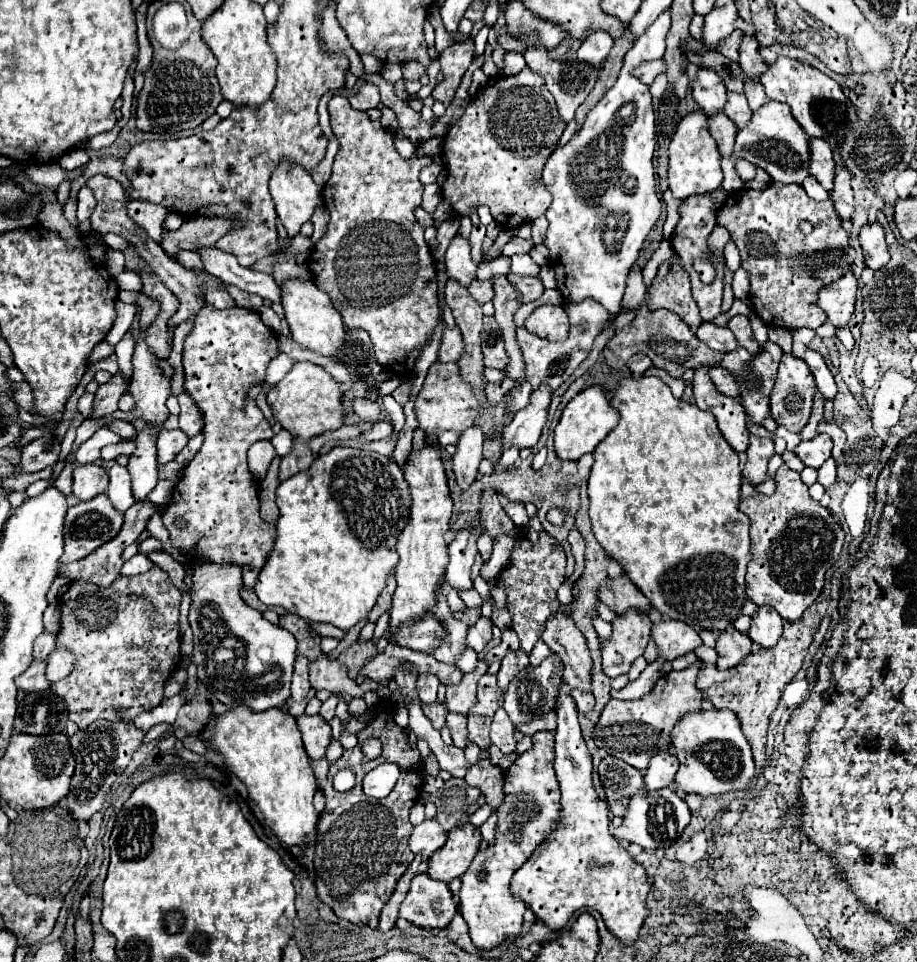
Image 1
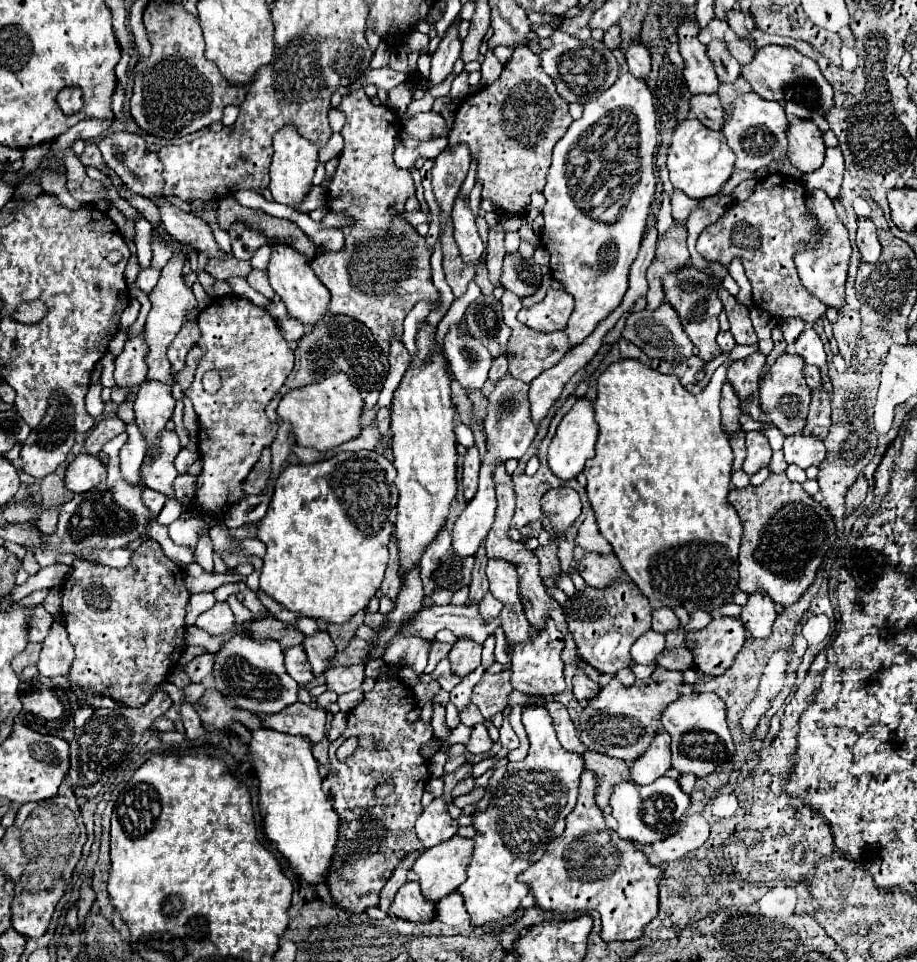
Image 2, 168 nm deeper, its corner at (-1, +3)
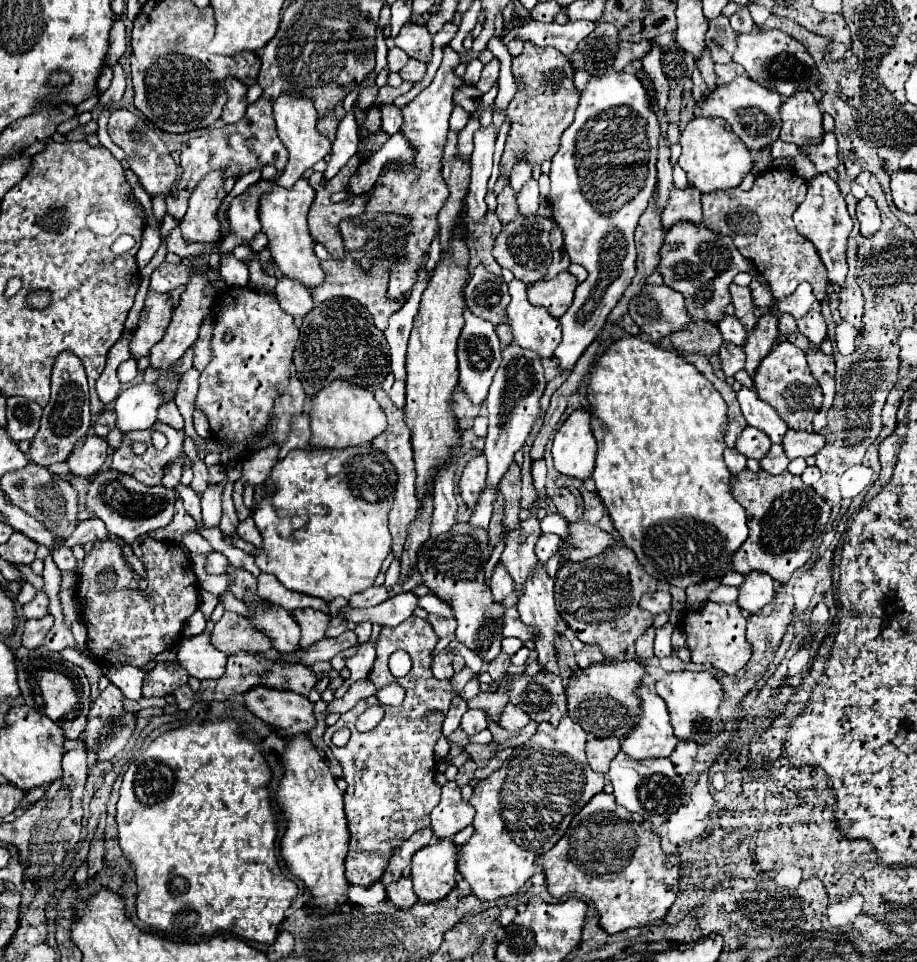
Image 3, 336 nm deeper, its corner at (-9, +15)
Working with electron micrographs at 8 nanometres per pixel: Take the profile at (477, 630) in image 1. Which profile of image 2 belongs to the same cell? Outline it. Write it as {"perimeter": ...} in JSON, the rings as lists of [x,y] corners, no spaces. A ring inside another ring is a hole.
{"perimeter":[[[487,592],[487,594],[483,596],[483,600],[479,602],[479,612],[481,612],[481,616],[487,618],[487,620],[493,620],[495,616],[499,616],[501,608],[503,608],[503,604],[499,604],[499,600],[491,596],[491,592]]]}

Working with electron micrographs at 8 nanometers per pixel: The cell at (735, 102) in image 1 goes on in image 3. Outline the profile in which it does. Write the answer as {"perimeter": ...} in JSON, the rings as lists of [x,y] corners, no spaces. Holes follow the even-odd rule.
{"perimeter":[[[731,62],[731,64],[725,64],[725,66],[715,66],[715,74],[719,76],[719,82],[721,84],[729,84],[735,76],[741,76],[743,74],[743,68],[739,66],[739,64],[735,64],[735,62]]]}

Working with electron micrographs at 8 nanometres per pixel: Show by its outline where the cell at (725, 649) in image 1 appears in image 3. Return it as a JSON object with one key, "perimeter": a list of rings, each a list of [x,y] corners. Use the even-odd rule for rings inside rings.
{"perimeter":[[[707,602],[695,612],[687,612],[683,618],[683,632],[687,634],[687,648],[695,664],[711,664],[727,674],[735,674],[751,658],[751,648],[745,638],[747,618],[737,604],[715,604]]]}

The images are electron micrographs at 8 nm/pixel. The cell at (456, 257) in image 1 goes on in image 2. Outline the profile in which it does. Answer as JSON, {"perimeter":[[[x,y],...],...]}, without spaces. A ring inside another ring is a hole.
{"perimeter":[[[459,194],[451,212],[453,220],[455,220],[455,240],[457,246],[461,250],[461,256],[465,262],[479,262],[481,254],[485,252],[485,244],[479,238],[477,226],[475,226],[475,214],[471,212],[469,206],[469,196]]]}

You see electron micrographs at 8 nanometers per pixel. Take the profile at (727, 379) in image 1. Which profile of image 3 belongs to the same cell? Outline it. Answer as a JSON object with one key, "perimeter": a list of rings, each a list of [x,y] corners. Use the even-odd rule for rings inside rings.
{"perimeter":[[[765,312],[757,326],[749,332],[747,342],[743,346],[747,360],[745,360],[745,370],[749,376],[755,374],[755,368],[759,368],[759,362],[773,350],[773,344],[777,342],[777,318]]]}

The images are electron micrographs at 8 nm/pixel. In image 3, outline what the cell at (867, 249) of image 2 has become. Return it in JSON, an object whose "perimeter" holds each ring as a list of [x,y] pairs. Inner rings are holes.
{"perimeter":[[[867,196],[857,204],[857,220],[861,224],[861,234],[865,238],[871,238],[873,232],[879,230],[881,218],[879,218],[879,210],[877,210],[877,204],[873,198]]]}

